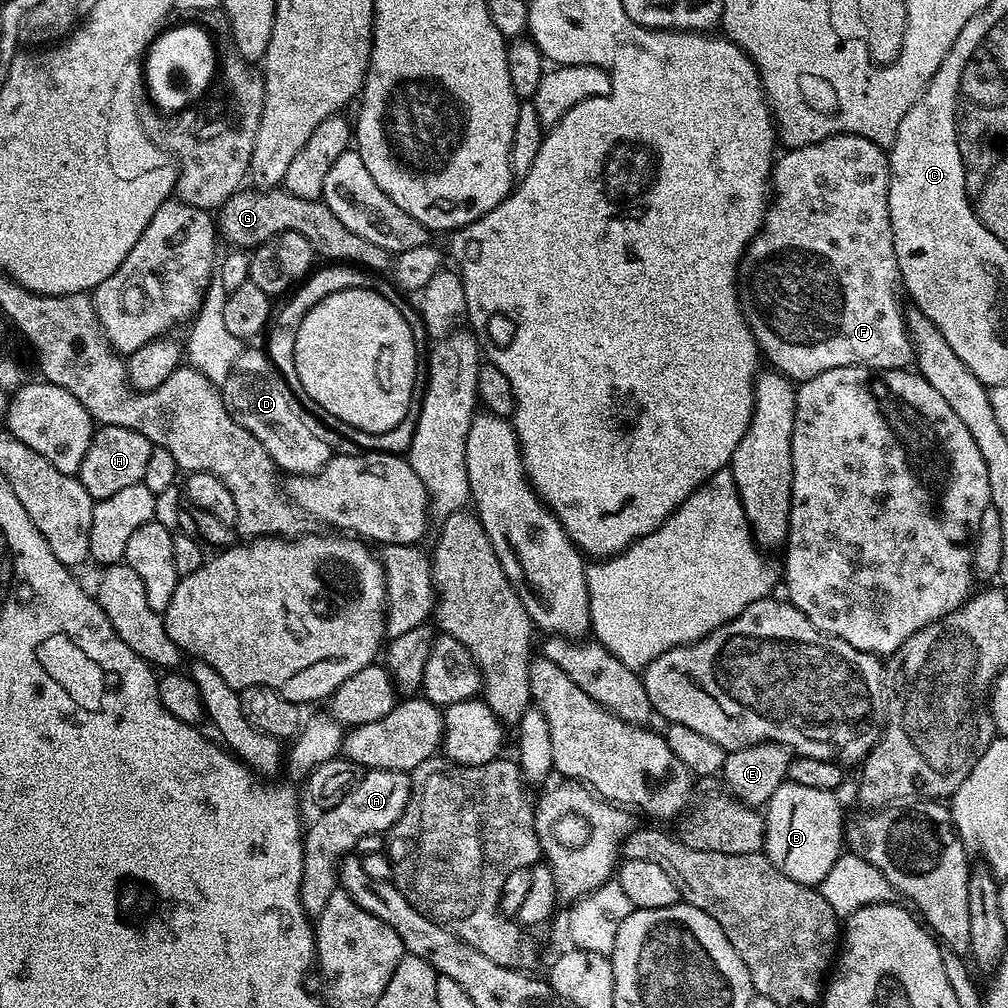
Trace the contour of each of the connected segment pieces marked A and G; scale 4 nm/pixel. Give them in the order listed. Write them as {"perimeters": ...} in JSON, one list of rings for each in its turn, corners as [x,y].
{"perimeters":[[[[373,768],[365,771],[361,775],[360,781],[338,802],[338,806],[330,806],[319,813],[320,817],[311,825],[307,825],[304,833],[304,857],[302,858],[302,886],[300,887],[300,897],[304,912],[309,918],[315,918],[326,910],[326,905],[330,903],[330,894],[338,891],[338,865],[341,859],[355,849],[358,838],[362,834],[374,834],[375,832],[387,833],[389,828],[393,828],[402,818],[406,810],[406,802],[410,798],[410,786],[412,785],[411,775],[398,770],[382,770]]],[[[282,186],[279,188],[269,188],[267,190],[241,190],[235,192],[234,195],[218,210],[218,232],[224,240],[236,250],[254,250],[260,244],[266,243],[270,238],[274,238],[278,234],[286,234],[293,232],[294,234],[302,234],[302,238],[306,238],[306,242],[310,242],[313,253],[317,257],[325,256],[323,259],[328,262],[343,262],[353,266],[359,266],[365,270],[371,270],[373,273],[383,273],[383,268],[390,264],[390,253],[382,250],[382,246],[374,246],[374,242],[366,242],[366,238],[358,238],[358,234],[354,234],[354,230],[346,230],[346,226],[342,226],[342,222],[338,222],[338,218],[334,218],[334,214],[330,214],[330,206],[326,206],[323,199],[311,200],[310,198],[302,198],[293,192],[287,192]]]]}

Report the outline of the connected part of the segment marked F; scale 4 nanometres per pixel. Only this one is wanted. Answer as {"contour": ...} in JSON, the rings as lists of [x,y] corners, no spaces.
{"contour":[[[837,132],[822,142],[790,148],[783,154],[775,157],[772,166],[774,195],[764,213],[764,225],[748,243],[738,269],[740,309],[763,359],[793,382],[835,368],[907,369],[914,357],[896,297],[901,279],[890,226],[888,152],[870,138]]]}

